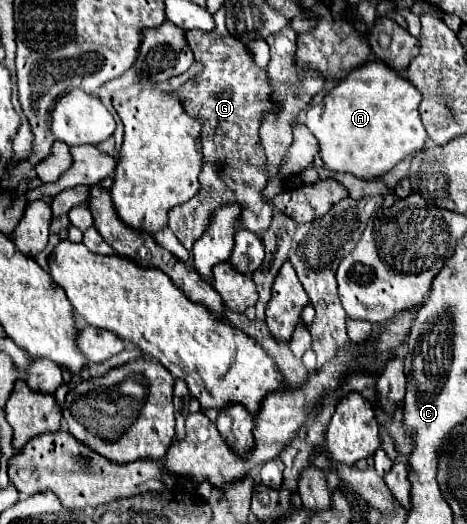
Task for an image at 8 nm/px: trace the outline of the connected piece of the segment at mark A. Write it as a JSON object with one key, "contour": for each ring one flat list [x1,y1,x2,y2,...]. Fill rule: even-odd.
{"contour":[[376,59,356,67,322,97,322,103,311,104,305,123,318,139,328,169,352,173,358,179,376,179,424,147,426,131,418,113,420,99,420,91,408,79]]}

